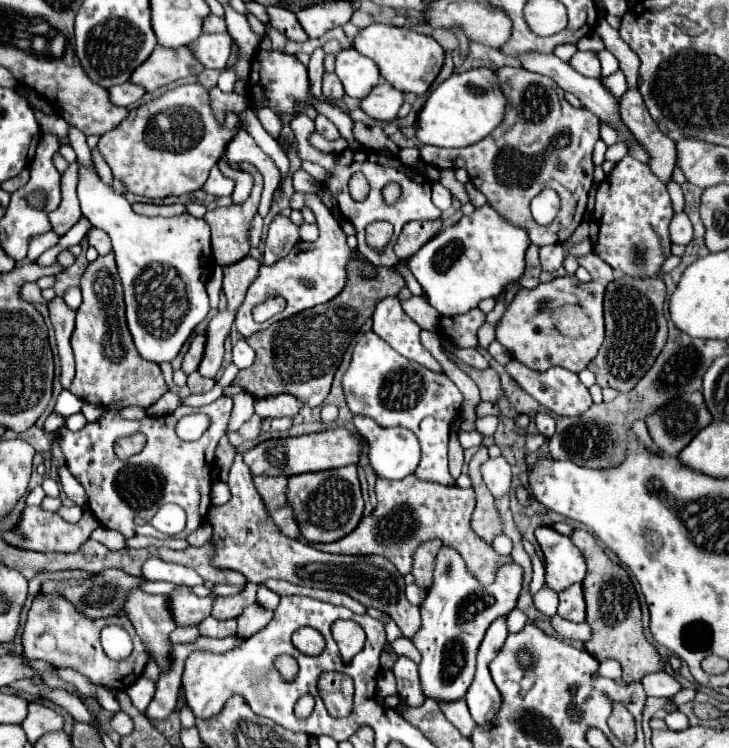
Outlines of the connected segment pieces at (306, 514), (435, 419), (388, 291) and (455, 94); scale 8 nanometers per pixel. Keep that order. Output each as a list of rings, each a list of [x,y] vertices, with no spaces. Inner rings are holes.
[[[346,465],[340,469],[306,473],[290,477],[288,483],[288,501],[294,509],[294,517],[298,521],[300,533],[306,541],[312,543],[332,543],[356,529],[362,519],[362,493],[358,481],[356,465]]]
[[[374,331],[364,333],[354,347],[352,361],[344,373],[344,395],[352,413],[368,415],[382,427],[410,429],[422,447],[422,459],[416,475],[440,485],[454,485],[448,471],[448,437],[450,423],[461,413],[462,393],[444,375],[418,365],[396,353]]]
[[[352,263],[348,267],[348,285],[334,301],[306,309],[296,317],[278,321],[246,339],[246,343],[256,351],[256,361],[252,367],[238,373],[234,383],[242,385],[254,397],[290,393],[306,405],[318,407],[330,393],[332,377],[342,361],[344,351],[348,349],[360,327],[366,323],[366,319],[372,317],[376,303],[384,297],[398,295],[402,287],[404,277],[400,273],[394,273],[392,269],[378,267],[378,275],[374,279],[364,279],[360,277],[358,265]]]
[[[476,67],[466,73],[454,73],[440,83],[428,97],[418,115],[416,137],[424,145],[436,147],[466,147],[484,139],[500,125],[506,109],[506,97],[494,69]]]

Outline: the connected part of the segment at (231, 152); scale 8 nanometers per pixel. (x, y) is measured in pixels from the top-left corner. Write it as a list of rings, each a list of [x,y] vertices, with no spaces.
[[[238,129],[236,137],[232,137],[232,141],[228,143],[228,157],[234,163],[250,163],[258,171],[262,171],[264,187],[258,214],[262,218],[266,217],[272,205],[272,197],[274,197],[274,195],[271,195],[271,191],[276,185],[280,185],[280,179],[282,179],[276,163],[256,145],[256,141],[244,129]]]

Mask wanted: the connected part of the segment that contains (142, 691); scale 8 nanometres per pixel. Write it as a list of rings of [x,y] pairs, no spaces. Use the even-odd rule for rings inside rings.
[[[140,677],[134,685],[130,685],[130,687],[126,689],[132,705],[134,705],[138,711],[146,711],[150,699],[154,697],[154,691],[156,691],[156,685],[154,685],[152,681],[144,679],[144,677]]]

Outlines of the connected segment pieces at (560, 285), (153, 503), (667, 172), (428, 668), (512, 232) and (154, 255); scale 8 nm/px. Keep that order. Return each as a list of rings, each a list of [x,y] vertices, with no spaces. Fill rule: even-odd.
[[[566,275],[566,277],[556,277],[550,283],[540,283],[536,289],[518,289],[510,307],[506,309],[500,325],[496,327],[496,341],[502,343],[516,361],[528,365],[530,369],[544,371],[550,369],[552,365],[560,365],[568,371],[582,371],[598,353],[600,345],[605,338],[605,322],[603,313],[604,285],[598,281],[582,283],[576,279],[576,275]],[[564,303],[576,303],[584,307],[590,313],[594,331],[588,333],[582,339],[568,339],[562,337],[554,323],[550,313]]]
[[[218,397],[210,405],[202,407],[178,407],[174,413],[166,417],[146,417],[138,421],[126,421],[118,417],[118,409],[106,407],[104,415],[88,423],[78,433],[68,431],[66,427],[60,429],[60,447],[66,457],[66,465],[72,471],[72,475],[78,479],[78,483],[84,487],[88,495],[88,505],[100,525],[106,529],[114,529],[122,533],[124,537],[134,535],[152,535],[158,539],[164,539],[166,535],[156,531],[150,525],[150,519],[156,515],[156,511],[164,503],[176,503],[180,505],[186,515],[188,523],[186,529],[180,533],[182,539],[186,539],[190,533],[194,533],[206,519],[206,513],[210,509],[210,471],[214,467],[214,449],[218,445],[218,439],[226,433],[226,425],[232,411],[232,399],[230,397]],[[188,413],[210,413],[212,427],[198,439],[198,441],[180,441],[176,435],[176,423],[182,415]],[[142,433],[146,437],[146,447],[132,455],[128,461],[122,461],[114,453],[114,443],[124,435]],[[134,517],[144,517],[146,525],[134,525]]]
[[[630,89],[624,93],[622,103],[620,103],[620,115],[622,115],[622,121],[626,123],[626,127],[632,129],[634,137],[648,151],[650,171],[660,181],[668,183],[672,179],[672,171],[674,171],[676,147],[674,147],[674,141],[670,137],[666,137],[658,129],[654,119],[650,117],[638,89]]]
[[[442,545],[434,561],[434,581],[426,591],[426,599],[420,605],[422,625],[412,637],[412,643],[422,655],[420,679],[426,697],[436,701],[456,701],[464,697],[472,685],[476,671],[476,651],[490,623],[502,615],[508,615],[520,597],[524,569],[516,563],[500,565],[496,579],[490,585],[482,585],[468,569],[458,551],[450,545]]]
[[[490,205],[462,217],[456,225],[440,231],[410,259],[410,271],[428,295],[428,303],[442,317],[456,317],[478,307],[482,299],[498,297],[502,289],[524,273],[524,255],[530,245],[528,231],[508,223]]]
[[[80,167],[78,199],[82,215],[112,239],[124,289],[126,323],[140,357],[158,365],[170,363],[180,353],[194,327],[204,321],[210,311],[206,295],[208,267],[212,265],[208,223],[190,213],[166,219],[142,217],[132,211],[124,195],[118,195],[102,183],[94,171],[84,167]]]

